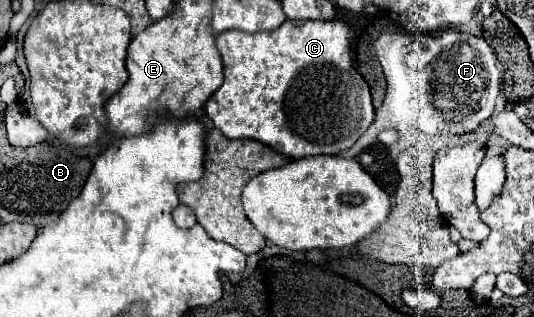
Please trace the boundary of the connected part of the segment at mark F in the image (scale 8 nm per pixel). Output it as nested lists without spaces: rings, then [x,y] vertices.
[[[443,31],[433,35],[383,33],[375,41],[375,51],[387,79],[385,99],[377,115],[387,115],[387,129],[413,127],[425,135],[465,135],[473,133],[491,117],[499,93],[499,69],[495,67],[495,53],[485,39],[459,31]]]

